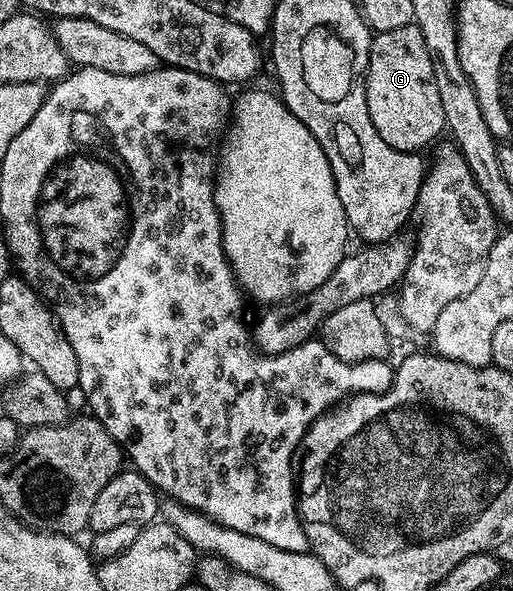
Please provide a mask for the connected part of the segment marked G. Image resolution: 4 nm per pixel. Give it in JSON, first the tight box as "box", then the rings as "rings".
{"box":[365,22,446,153],"rings":[[[410,22],[407,26],[399,26],[399,30],[379,32],[370,39],[369,60],[365,64],[365,102],[375,134],[396,152],[420,153],[420,148],[427,147],[429,143],[432,145],[438,139],[436,136],[446,131],[435,60],[425,47],[425,39],[416,24]]]}

